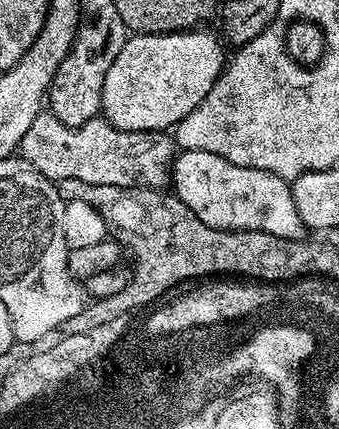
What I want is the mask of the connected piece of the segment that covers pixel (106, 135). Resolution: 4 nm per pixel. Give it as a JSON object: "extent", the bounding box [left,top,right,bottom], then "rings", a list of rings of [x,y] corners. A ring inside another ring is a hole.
{"extent":[19,113,174,188],"rings":[[[51,113],[34,117],[19,154],[47,179],[77,179],[90,185],[163,188],[170,179],[174,139],[168,131],[123,131],[107,119],[97,117],[81,127],[67,127]]]}

